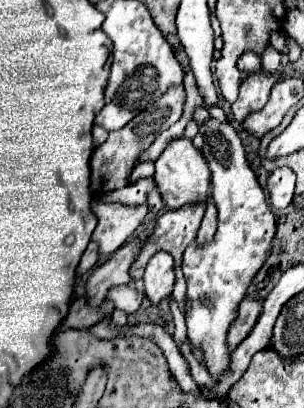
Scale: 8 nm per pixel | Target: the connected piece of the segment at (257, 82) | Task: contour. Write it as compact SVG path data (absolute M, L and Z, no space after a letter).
M284 56L282 66L268 76L264 76L264 72L258 72L258 74L250 74L244 78L244 84L240 84L240 96L232 104L232 116L236 122L242 124L250 112L258 112L264 108L264 104L268 102L270 90L272 90L274 82L280 78L280 72L284 70L286 62L288 62L288 58Z

